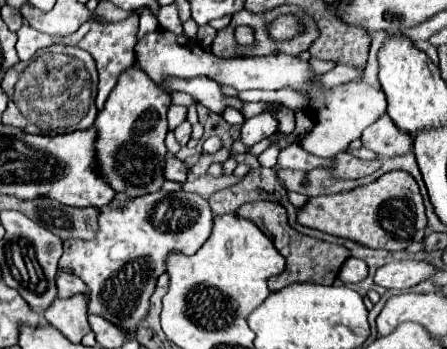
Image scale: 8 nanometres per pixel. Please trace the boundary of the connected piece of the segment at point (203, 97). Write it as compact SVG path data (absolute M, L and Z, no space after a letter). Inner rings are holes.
M198 77L194 81L178 81L178 79L170 79L168 81L170 87L190 93L198 103L202 103L208 111L222 115L228 107L234 107L236 111L242 113L242 101L238 101L236 97L228 97L222 93L222 89L218 85L214 85L214 81L210 81L208 77Z

